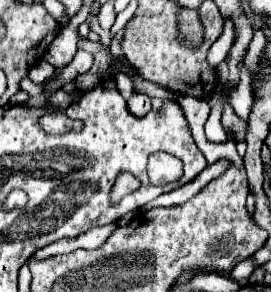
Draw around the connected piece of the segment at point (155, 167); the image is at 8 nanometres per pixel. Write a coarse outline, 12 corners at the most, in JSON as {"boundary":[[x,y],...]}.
{"boundary":[[169,153],[149,157],[153,185],[181,179],[183,163]]}

